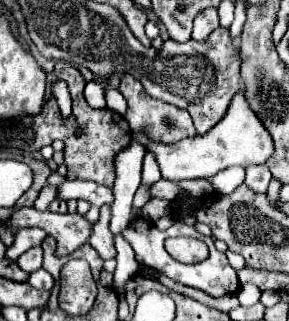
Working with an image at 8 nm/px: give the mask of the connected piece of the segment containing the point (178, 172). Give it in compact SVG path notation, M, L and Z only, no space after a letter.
M239 91L233 97L227 115L207 135L197 135L195 139L183 139L183 141L171 143L171 145L165 145L161 141L153 141L143 131L133 133L133 139L145 151L151 151L155 155L157 165L161 169L161 177L167 181L211 179L213 175L217 175L219 171L223 171L227 167L261 165L267 161L267 157L273 155L271 137L267 135L267 129L263 127L263 123L259 123L257 115L251 111L249 103L243 99L243 91Z

